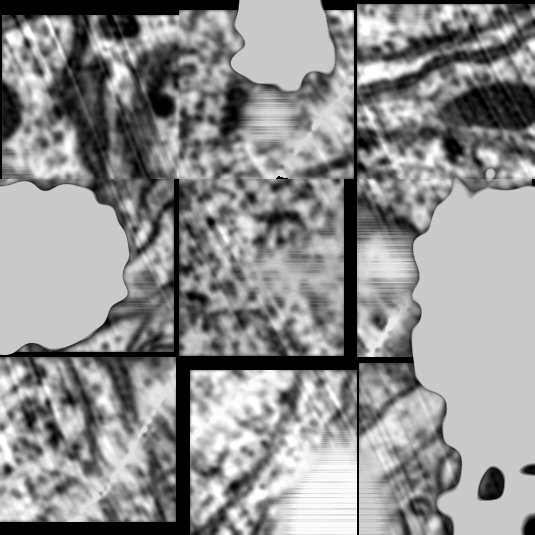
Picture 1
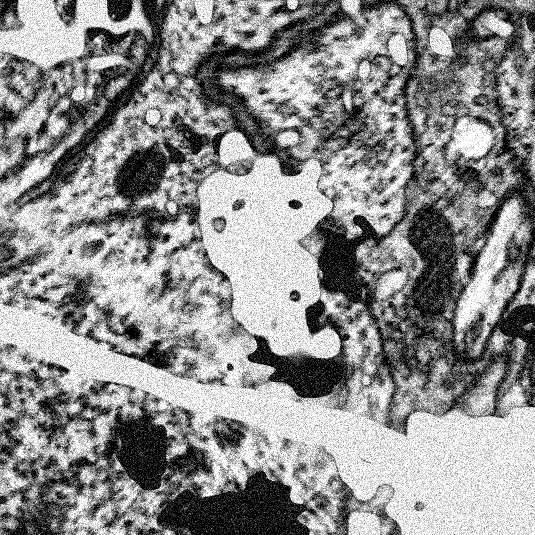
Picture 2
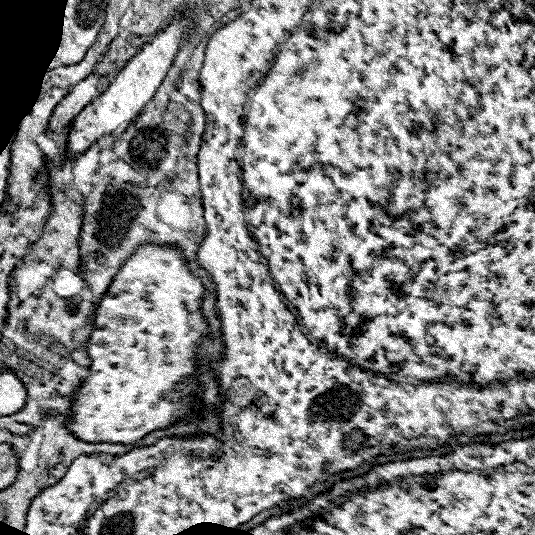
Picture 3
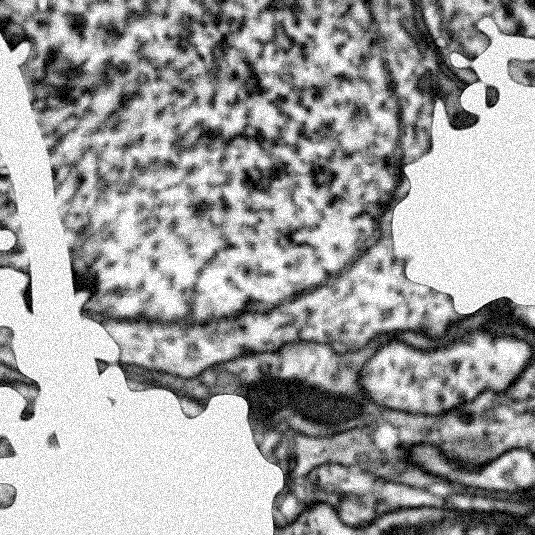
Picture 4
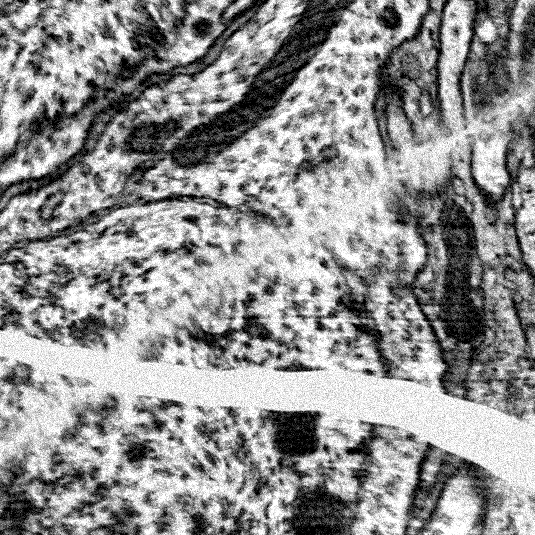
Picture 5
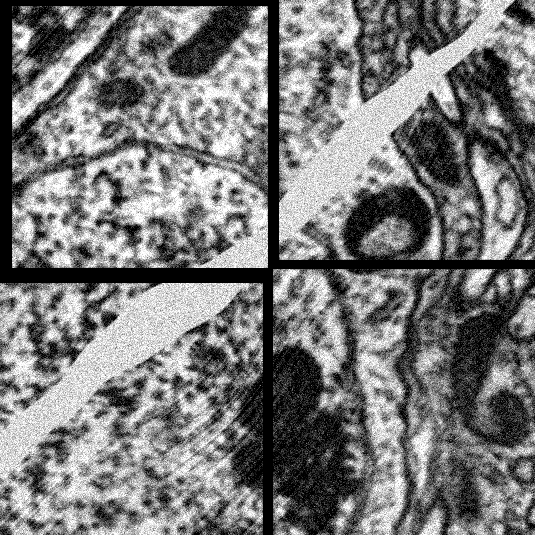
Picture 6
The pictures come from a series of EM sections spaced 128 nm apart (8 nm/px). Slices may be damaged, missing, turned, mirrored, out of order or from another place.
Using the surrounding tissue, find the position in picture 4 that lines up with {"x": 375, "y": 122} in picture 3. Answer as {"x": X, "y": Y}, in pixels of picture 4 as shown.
{"x": 157, "y": 198}

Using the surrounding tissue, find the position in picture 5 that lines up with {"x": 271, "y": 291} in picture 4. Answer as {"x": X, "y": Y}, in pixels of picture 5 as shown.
{"x": 353, "y": 316}

